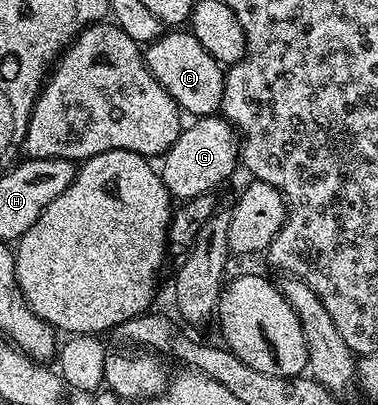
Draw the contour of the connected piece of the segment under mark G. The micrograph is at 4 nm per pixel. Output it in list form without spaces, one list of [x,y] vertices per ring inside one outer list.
[[[220,115],[199,117],[194,122],[185,126],[176,143],[165,153],[161,154],[162,169],[160,165],[160,176],[164,187],[170,192],[171,198],[185,199],[187,197],[199,197],[205,193],[214,191],[221,181],[226,181],[234,173],[234,168],[239,168],[240,153],[236,142],[233,126]]]

